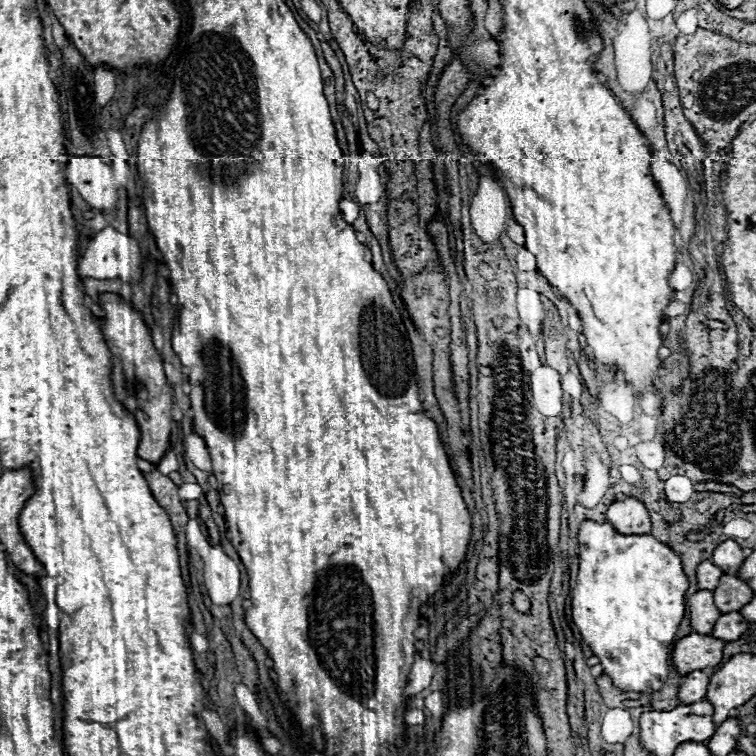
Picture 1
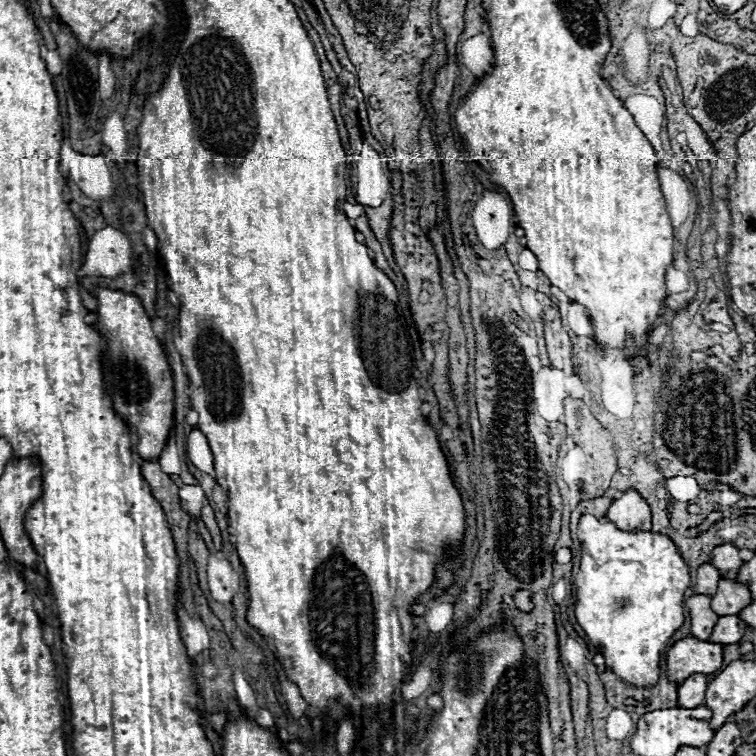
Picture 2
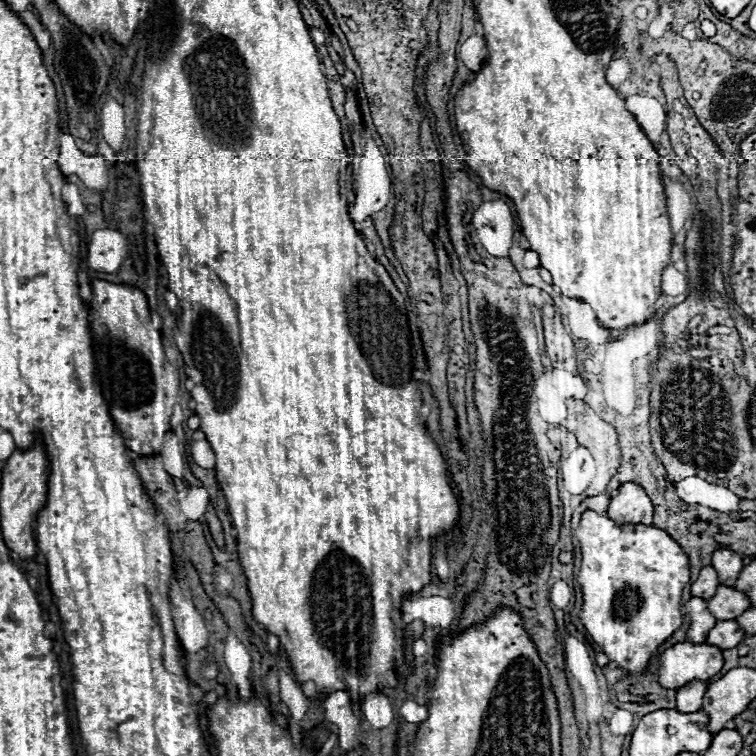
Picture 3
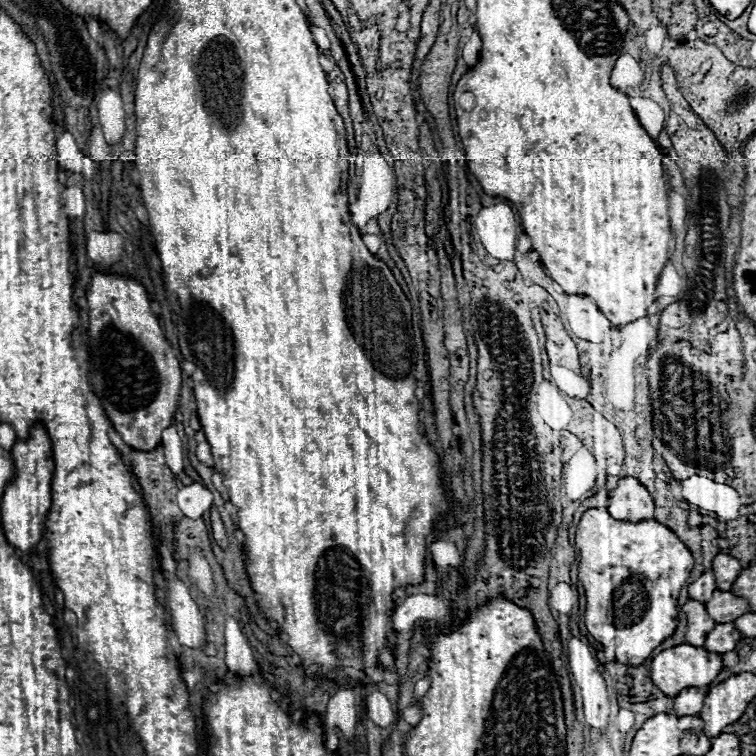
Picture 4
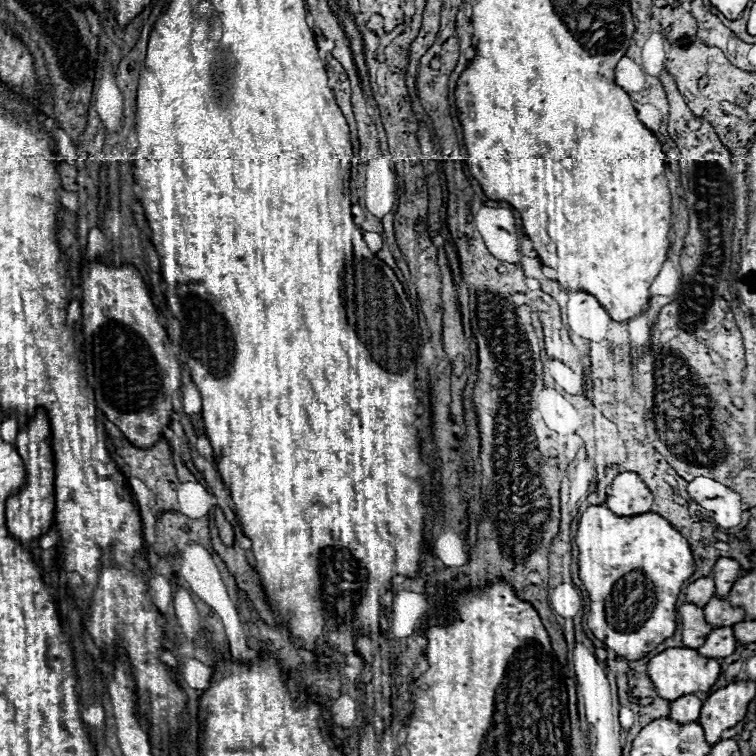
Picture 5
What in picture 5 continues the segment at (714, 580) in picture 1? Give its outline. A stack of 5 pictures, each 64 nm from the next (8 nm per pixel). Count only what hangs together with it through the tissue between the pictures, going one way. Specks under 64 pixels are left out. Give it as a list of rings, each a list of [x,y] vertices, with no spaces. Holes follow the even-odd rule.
[[[710,576],[706,578],[700,578],[696,582],[692,582],[688,588],[686,588],[686,602],[688,604],[694,604],[694,606],[704,606],[708,604],[708,600],[714,596],[714,580]]]

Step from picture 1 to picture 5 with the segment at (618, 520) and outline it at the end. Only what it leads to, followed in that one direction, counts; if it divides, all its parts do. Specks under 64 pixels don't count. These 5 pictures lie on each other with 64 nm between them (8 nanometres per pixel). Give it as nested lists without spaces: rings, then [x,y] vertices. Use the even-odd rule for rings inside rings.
[[[622,472],[610,484],[606,506],[616,516],[634,516],[652,508],[652,494],[636,472]]]

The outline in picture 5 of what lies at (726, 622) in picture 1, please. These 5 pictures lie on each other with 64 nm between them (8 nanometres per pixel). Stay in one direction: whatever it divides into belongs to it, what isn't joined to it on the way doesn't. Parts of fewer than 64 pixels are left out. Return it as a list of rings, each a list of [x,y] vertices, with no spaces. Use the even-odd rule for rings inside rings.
[[[714,628],[706,642],[698,648],[700,656],[704,658],[726,658],[736,650],[736,638],[732,634],[732,628]]]

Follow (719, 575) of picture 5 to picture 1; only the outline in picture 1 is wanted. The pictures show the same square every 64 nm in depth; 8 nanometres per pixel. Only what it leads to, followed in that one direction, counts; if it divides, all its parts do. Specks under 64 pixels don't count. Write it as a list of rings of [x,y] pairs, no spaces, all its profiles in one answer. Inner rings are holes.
[[[726,540],[726,542],[722,542],[722,544],[714,550],[712,562],[714,562],[718,568],[722,568],[724,574],[738,574],[738,568],[740,568],[740,564],[744,562],[742,548],[740,548],[734,540]]]

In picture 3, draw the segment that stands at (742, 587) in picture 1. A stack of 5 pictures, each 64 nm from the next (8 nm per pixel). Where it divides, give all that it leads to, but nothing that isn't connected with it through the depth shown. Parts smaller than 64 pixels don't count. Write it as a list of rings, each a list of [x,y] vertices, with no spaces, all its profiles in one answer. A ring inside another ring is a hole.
[[[718,586],[714,598],[708,600],[708,608],[716,620],[734,620],[750,606],[752,604],[748,596],[744,596],[742,592],[736,592],[734,588],[724,588],[724,586]]]

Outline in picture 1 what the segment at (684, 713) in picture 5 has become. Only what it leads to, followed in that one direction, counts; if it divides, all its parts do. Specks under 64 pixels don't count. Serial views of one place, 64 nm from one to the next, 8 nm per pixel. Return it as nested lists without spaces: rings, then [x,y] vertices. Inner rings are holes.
[[[696,670],[696,672],[690,672],[688,676],[684,676],[682,684],[680,684],[680,692],[678,692],[680,702],[684,706],[688,706],[688,704],[704,700],[706,688],[708,688],[708,680],[710,680],[710,676],[704,670]]]

